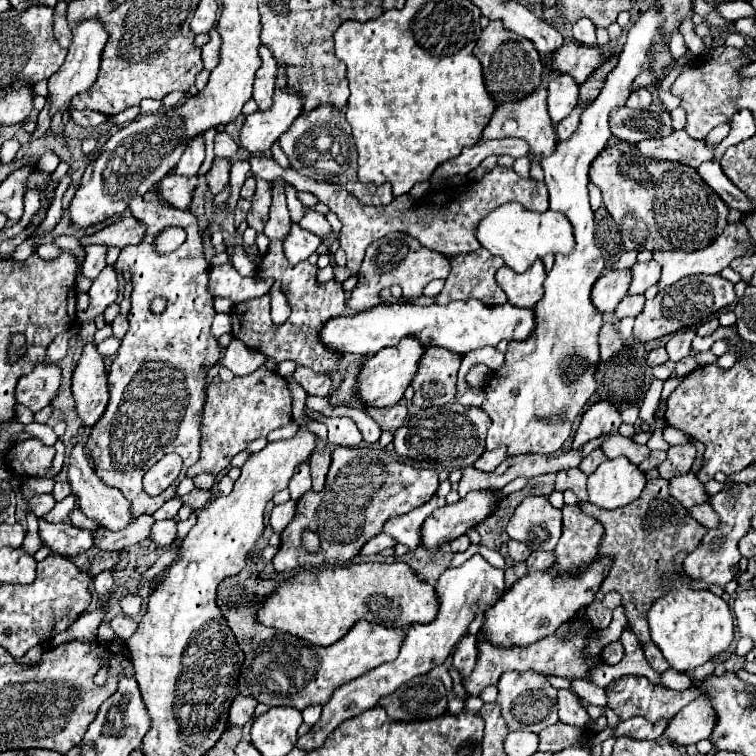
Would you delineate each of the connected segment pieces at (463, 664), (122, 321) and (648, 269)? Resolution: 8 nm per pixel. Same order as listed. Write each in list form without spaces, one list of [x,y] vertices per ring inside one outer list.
[[[466,633],[456,649],[454,649],[454,667],[460,671],[460,677],[466,679],[466,675],[470,673],[470,669],[474,669],[474,663],[476,663],[476,655],[478,655],[478,649],[476,649],[476,635],[470,635]]]
[[[118,315],[114,319],[114,323],[112,323],[112,331],[114,331],[114,337],[122,339],[126,335],[126,331],[128,331],[128,317],[126,315]]]
[[[656,261],[634,263],[630,271],[632,271],[632,283],[628,293],[644,293],[650,285],[656,285],[660,279],[660,265]]]

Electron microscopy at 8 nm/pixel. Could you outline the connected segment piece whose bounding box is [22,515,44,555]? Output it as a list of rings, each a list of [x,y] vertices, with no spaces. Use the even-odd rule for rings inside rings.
[[[28,515],[28,527],[26,527],[26,539],[24,539],[24,549],[30,551],[30,555],[34,555],[38,549],[44,547],[40,535],[38,535],[38,519],[34,519],[32,515]]]

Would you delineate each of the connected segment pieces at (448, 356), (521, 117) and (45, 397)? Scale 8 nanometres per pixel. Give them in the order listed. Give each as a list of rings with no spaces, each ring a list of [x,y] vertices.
[[[428,347],[412,381],[416,407],[440,407],[454,399],[462,355],[442,347]]]
[[[540,85],[536,87],[530,95],[526,95],[524,99],[518,101],[506,101],[500,103],[488,123],[488,127],[484,129],[484,137],[482,139],[502,139],[502,137],[520,137],[526,139],[530,143],[532,153],[536,153],[534,157],[530,157],[530,161],[538,161],[540,155],[550,155],[550,151],[554,151],[556,145],[556,131],[550,123],[550,117],[546,115],[546,89]]]
[[[36,363],[34,371],[22,375],[16,387],[16,399],[32,413],[50,405],[58,393],[62,371],[54,363]]]

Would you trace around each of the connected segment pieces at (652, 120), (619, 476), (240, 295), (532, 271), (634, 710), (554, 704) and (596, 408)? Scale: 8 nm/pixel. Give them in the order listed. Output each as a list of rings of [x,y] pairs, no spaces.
[[[624,105],[610,113],[610,131],[616,139],[638,143],[642,139],[670,135],[672,119],[664,109],[630,109]]]
[[[626,457],[608,459],[588,477],[590,503],[606,509],[622,507],[632,503],[642,493],[644,485],[644,473]]]
[[[232,263],[212,267],[210,269],[210,293],[218,297],[228,297],[234,303],[250,301],[256,297],[262,297],[270,291],[274,279],[254,279],[254,277],[242,277]]]
[[[536,261],[524,273],[516,273],[506,265],[500,267],[496,273],[496,281],[504,289],[508,303],[524,309],[532,309],[542,299],[544,279],[546,279],[546,269],[542,261]]]
[[[626,675],[620,677],[618,681],[610,683],[606,695],[608,695],[608,707],[624,721],[630,717],[644,717],[648,721],[658,721],[658,719],[670,719],[674,717],[684,705],[688,705],[690,701],[694,701],[696,697],[702,695],[703,689],[690,688],[688,691],[672,691],[668,687],[658,687],[654,683],[650,683],[646,677],[638,677],[638,675]]]
[[[506,671],[498,681],[498,691],[498,703],[510,731],[528,729],[532,733],[540,733],[544,727],[550,727],[558,721],[558,689],[554,689],[544,675],[534,671]]]
[[[598,401],[582,415],[572,449],[578,451],[590,439],[618,431],[620,425],[622,425],[622,417],[620,417],[618,409],[614,405],[610,405],[608,401]]]

